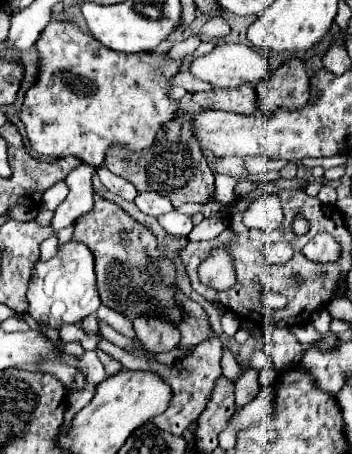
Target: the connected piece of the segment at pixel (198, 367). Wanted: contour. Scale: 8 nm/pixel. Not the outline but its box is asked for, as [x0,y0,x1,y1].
[98,331,222,435]

